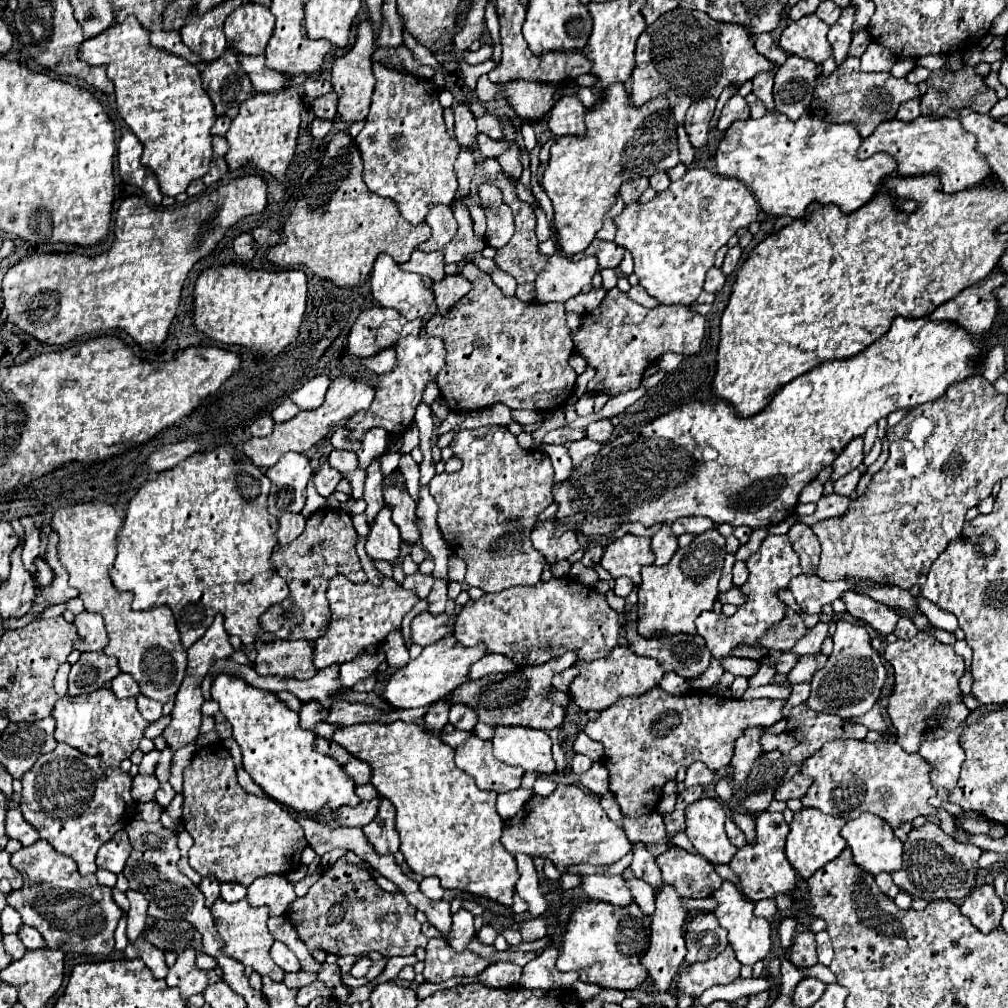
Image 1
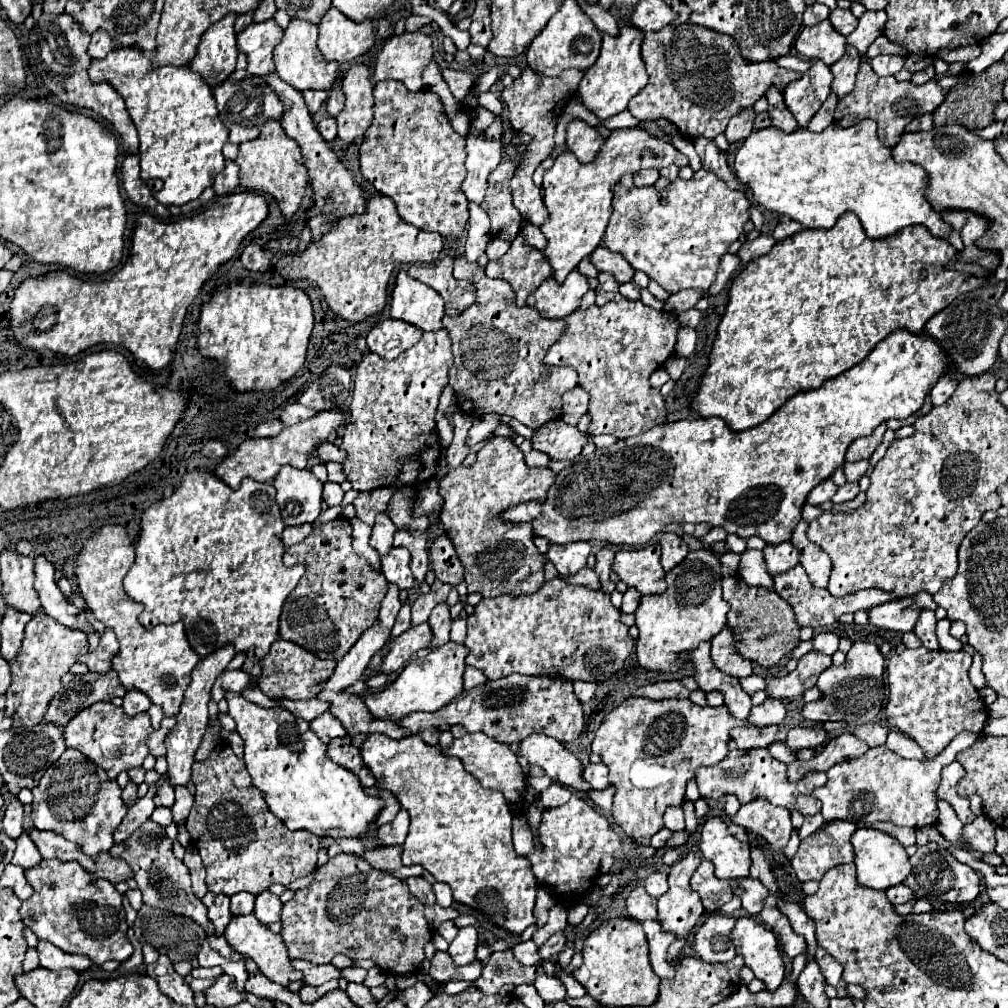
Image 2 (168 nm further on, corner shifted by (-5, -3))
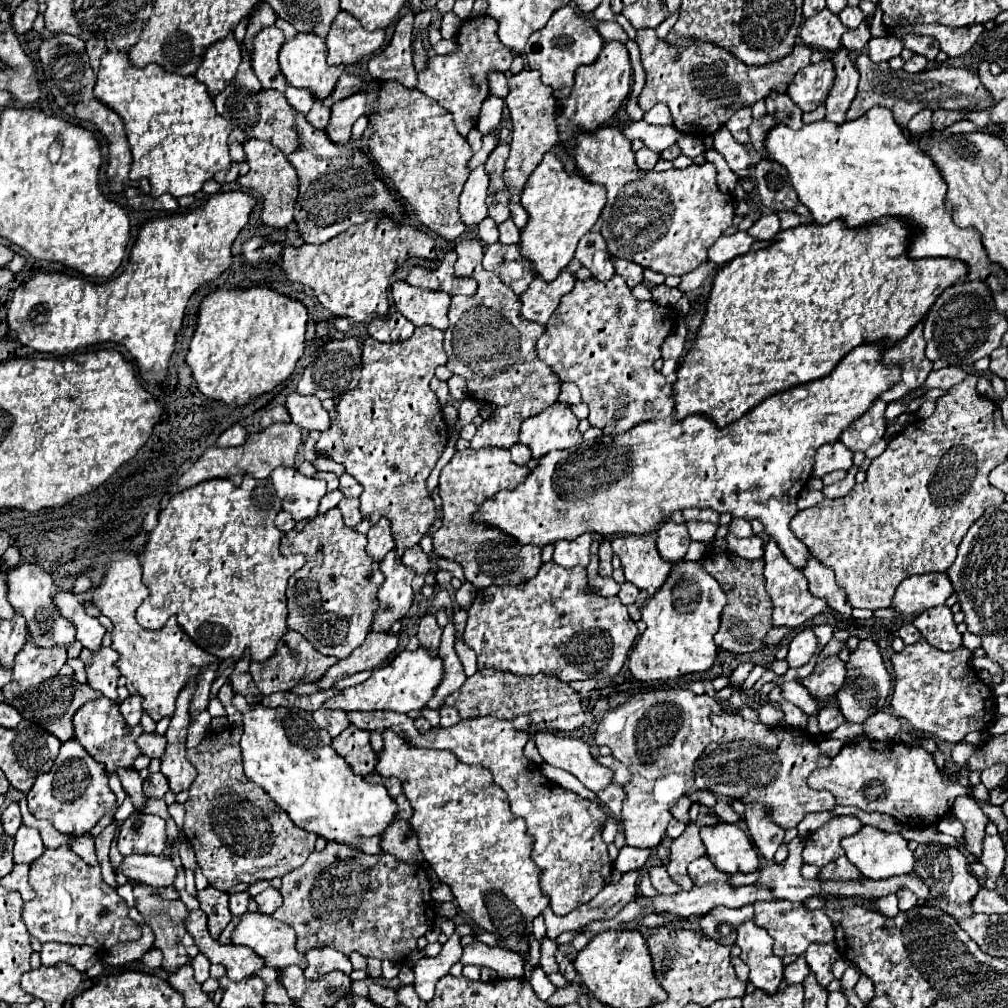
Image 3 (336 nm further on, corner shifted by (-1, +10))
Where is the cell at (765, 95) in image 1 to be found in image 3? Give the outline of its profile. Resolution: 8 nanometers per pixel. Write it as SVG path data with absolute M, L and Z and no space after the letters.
M770 93L766 99L766 109L768 113L778 121L788 125L790 129L800 129L802 123L802 111L794 105L794 101L786 93Z

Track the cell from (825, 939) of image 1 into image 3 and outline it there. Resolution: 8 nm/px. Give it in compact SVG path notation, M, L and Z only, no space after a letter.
M834 941L826 943L826 945L810 945L810 949L806 951L806 961L810 965L810 969L816 973L816 979L822 987L826 987L834 977L832 977L832 963L838 959L838 949L834 945Z

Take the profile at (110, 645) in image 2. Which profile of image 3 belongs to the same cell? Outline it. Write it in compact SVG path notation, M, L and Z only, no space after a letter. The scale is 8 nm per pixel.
M102 647L98 651L82 649L80 659L86 663L86 675L90 687L102 691L102 695L108 699L118 701L116 681L120 677L120 671L114 667L118 653L112 647Z

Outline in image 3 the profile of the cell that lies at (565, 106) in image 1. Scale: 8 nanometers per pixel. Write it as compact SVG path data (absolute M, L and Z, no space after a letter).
M606 125L594 133L576 133L572 155L582 175L608 189L602 237L616 257L662 275L684 275L708 261L708 249L732 225L734 199L718 189L716 167L710 161L688 169L638 172L630 141Z

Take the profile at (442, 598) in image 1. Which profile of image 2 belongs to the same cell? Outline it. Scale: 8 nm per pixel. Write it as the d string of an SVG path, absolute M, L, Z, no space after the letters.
M440 604L432 610L432 616L428 620L432 628L432 642L430 648L438 648L450 640L450 610L446 604Z

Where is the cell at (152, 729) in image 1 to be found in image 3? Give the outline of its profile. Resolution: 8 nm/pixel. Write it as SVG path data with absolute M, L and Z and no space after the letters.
M142 733L136 743L140 745L142 753L148 757L162 757L164 749L166 749L166 737L158 735L158 733Z

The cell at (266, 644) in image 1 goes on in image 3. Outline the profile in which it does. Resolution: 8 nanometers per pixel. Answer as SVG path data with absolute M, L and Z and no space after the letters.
M286 631L282 635L282 639L278 641L276 653L272 653L272 657L268 657L262 663L252 663L250 665L250 675L254 677L254 683L260 689L260 693L262 695L270 695L270 693L276 693L276 691L290 691L298 683L318 681L336 661L338 659L334 659L334 657L320 655L300 633Z

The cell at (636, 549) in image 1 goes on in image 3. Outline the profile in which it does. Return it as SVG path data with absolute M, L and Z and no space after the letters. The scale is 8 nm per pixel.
M656 533L616 537L612 539L612 549L620 557L626 581L648 593L656 593L662 587L672 565L658 555Z

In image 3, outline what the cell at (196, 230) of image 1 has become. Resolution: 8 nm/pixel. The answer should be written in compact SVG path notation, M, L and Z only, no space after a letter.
M226 191L208 197L208 201L196 207L194 211L164 215L148 221L138 233L138 239L130 253L130 261L124 267L124 271L104 283L86 283L86 279L72 277L60 271L36 273L24 283L24 287L18 287L14 291L12 303L8 307L8 325L18 333L20 343L42 353L66 355L94 343L104 343L104 341L122 343L136 359L140 367L140 377L148 383L160 383L166 377L168 361L170 355L174 353L176 333L182 327L184 309L190 295L202 283L214 281L222 271L230 267L232 241L248 223L254 205L256 199L250 193Z

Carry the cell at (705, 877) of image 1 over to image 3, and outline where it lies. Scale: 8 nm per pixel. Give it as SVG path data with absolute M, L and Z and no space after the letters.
M704 855L704 857L698 857L696 861L692 861L692 863L688 865L688 873L690 873L690 879L694 881L694 885L722 883L722 881L728 881L728 877L730 877L730 875L718 871L706 855Z

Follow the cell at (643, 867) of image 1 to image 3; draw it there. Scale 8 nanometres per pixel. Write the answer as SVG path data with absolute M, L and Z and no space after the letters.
M654 865L654 867L650 867L648 869L648 875L650 875L650 881L652 881L652 885L654 885L654 889L658 891L658 893L678 893L680 891L680 887L668 877L668 873L666 873L666 867L664 865Z

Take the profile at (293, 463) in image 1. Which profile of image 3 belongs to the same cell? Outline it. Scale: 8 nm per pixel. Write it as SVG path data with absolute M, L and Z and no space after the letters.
M278 467L270 479L282 499L282 509L292 513L294 521L316 517L318 503L326 495L326 481L306 477L294 467Z

